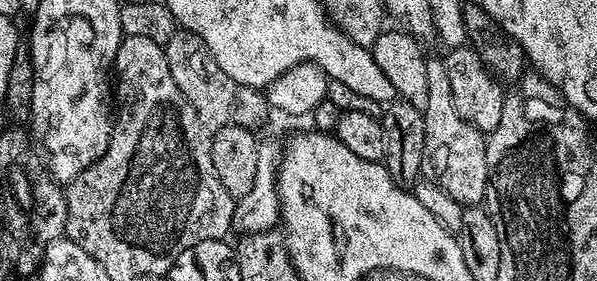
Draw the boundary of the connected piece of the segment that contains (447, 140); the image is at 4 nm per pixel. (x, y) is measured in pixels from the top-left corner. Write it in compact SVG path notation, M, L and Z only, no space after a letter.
M427 59L428 106L422 110L424 134L426 135L426 158L429 175L435 184L448 190L456 202L464 206L478 206L486 199L488 186L488 158L486 136L472 126L456 110L452 102L452 89L448 83L448 70L441 59Z

